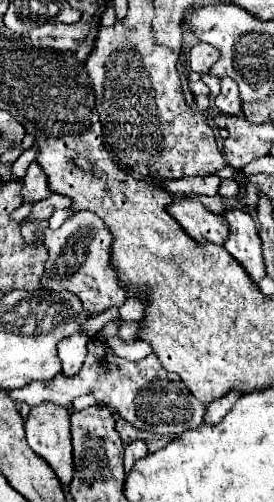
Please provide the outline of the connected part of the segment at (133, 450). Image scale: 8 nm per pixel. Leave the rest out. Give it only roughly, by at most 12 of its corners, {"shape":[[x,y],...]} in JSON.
{"shape":[[145,441],[125,447],[125,471],[147,453]]}

